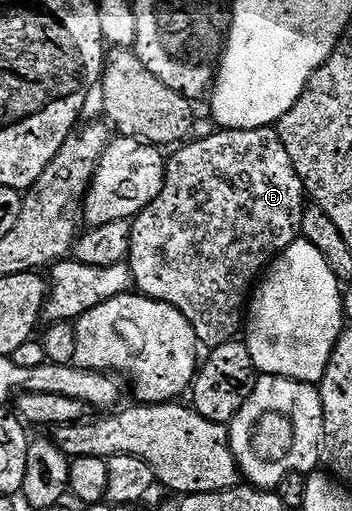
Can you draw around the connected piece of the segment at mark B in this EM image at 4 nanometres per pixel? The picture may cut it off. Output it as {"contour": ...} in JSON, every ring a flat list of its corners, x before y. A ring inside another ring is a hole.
{"contour":[[260,127,246,131,217,129,214,132,214,135,209,135,206,139,194,138,192,141,178,146,172,152,174,155,168,156,165,165,165,180,159,197,155,197,151,201,151,205,143,208,132,220,131,249,127,260,136,290,140,294,146,295,148,299,158,299,160,303,166,303,179,309,179,313,183,313,183,317,187,317,187,321,193,326,198,344,205,346,206,343,206,348,209,349,234,342,238,338,243,327,243,320,247,315,247,304,251,298,251,292,254,290,259,276,270,266,274,257,286,251,299,238,301,215,307,206,307,192,303,181,299,177,291,157,287,157,287,149,276,129,273,127]]}

